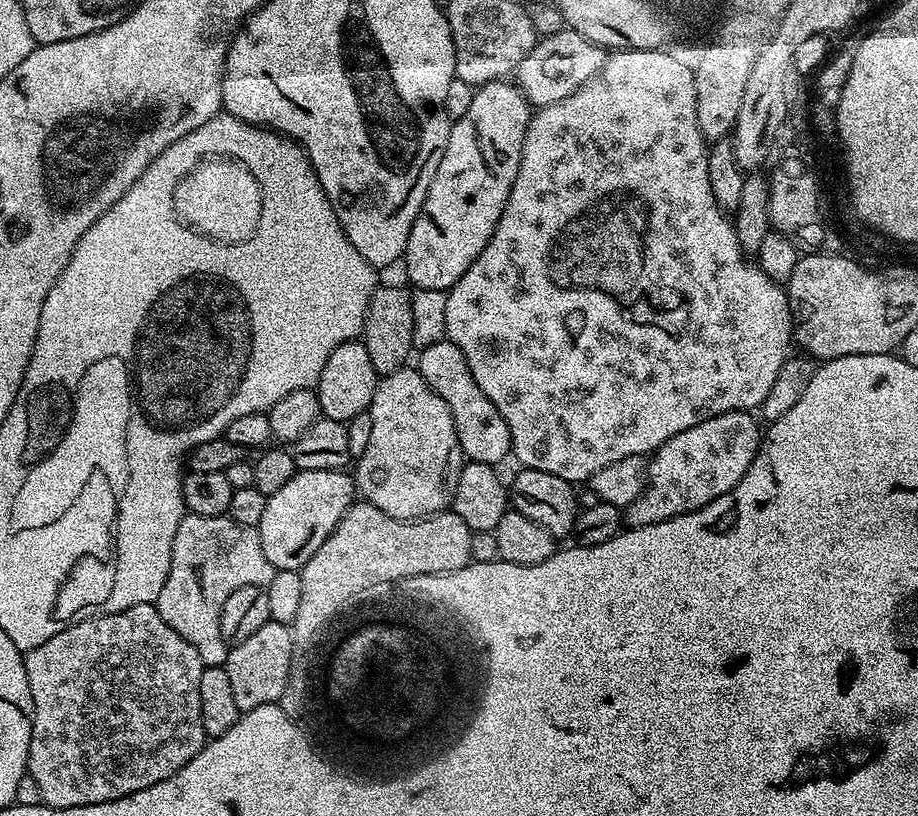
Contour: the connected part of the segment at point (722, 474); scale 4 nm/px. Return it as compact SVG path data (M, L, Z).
M727 412L714 418L706 418L706 422L698 422L698 426L690 426L690 430L682 430L682 434L674 434L661 448L651 453L646 464L646 483L644 492L626 510L627 527L650 526L654 522L666 522L675 516L705 508L714 498L726 494L746 474L746 470L754 462L756 451L760 448L762 428L756 425L752 412Z

